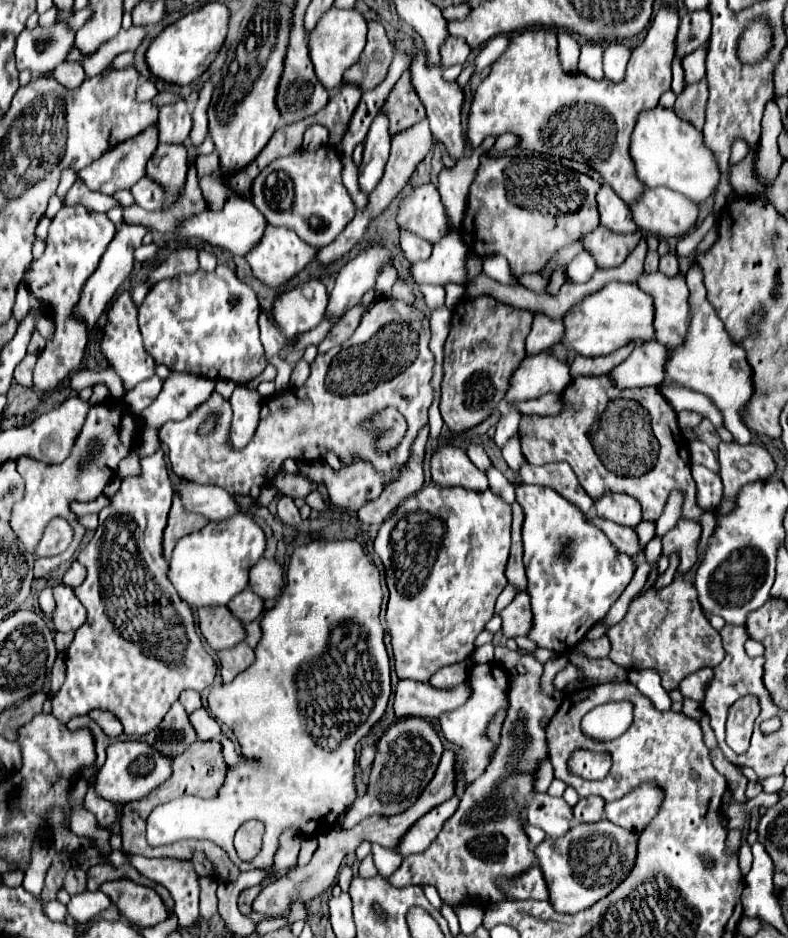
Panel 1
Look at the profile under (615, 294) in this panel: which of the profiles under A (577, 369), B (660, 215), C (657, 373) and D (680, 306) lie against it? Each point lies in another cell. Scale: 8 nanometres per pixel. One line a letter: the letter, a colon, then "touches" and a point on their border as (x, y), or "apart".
A: touches (604, 354)
B: apart
C: touches (643, 342)
D: touches (653, 305)

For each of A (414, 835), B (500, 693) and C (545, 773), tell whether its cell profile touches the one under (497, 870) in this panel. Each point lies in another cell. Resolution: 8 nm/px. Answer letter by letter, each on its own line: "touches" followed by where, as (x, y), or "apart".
A: touches (437, 834)
B: touches (485, 768)
C: touches (536, 773)

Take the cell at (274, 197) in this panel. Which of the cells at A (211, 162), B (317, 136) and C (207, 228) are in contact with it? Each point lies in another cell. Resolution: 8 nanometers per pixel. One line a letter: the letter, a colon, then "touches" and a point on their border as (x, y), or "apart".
A: apart
B: touches (314, 149)
C: touches (259, 210)

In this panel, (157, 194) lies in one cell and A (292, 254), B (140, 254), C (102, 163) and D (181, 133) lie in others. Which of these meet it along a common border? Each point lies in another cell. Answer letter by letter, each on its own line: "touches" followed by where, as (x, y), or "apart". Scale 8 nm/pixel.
A: apart
B: apart
C: touches (137, 182)
D: apart

